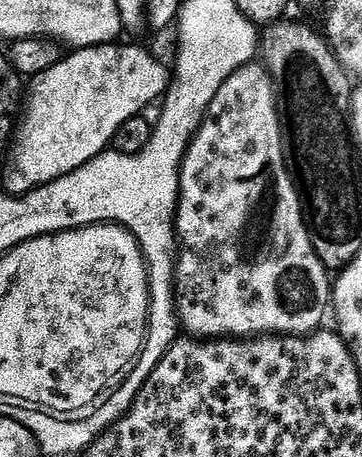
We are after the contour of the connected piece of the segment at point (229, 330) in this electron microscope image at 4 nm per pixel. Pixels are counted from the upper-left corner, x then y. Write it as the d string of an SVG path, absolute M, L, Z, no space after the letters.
M254 61L247 63L232 73L216 93L215 99L207 109L206 118L195 132L186 155L182 159L179 173L178 207L174 217L173 229L177 242L183 251L179 250L174 265L174 282L172 294L177 322L187 327L194 335L214 335L210 337L265 337L267 335L311 334L323 326L322 318L327 318L328 308L332 303L332 279L326 266L320 261L318 250L314 248L314 240L305 225L302 206L290 174L286 172L286 158L282 148L282 123L278 119L278 106L272 89L272 81L265 67L254 69Z

